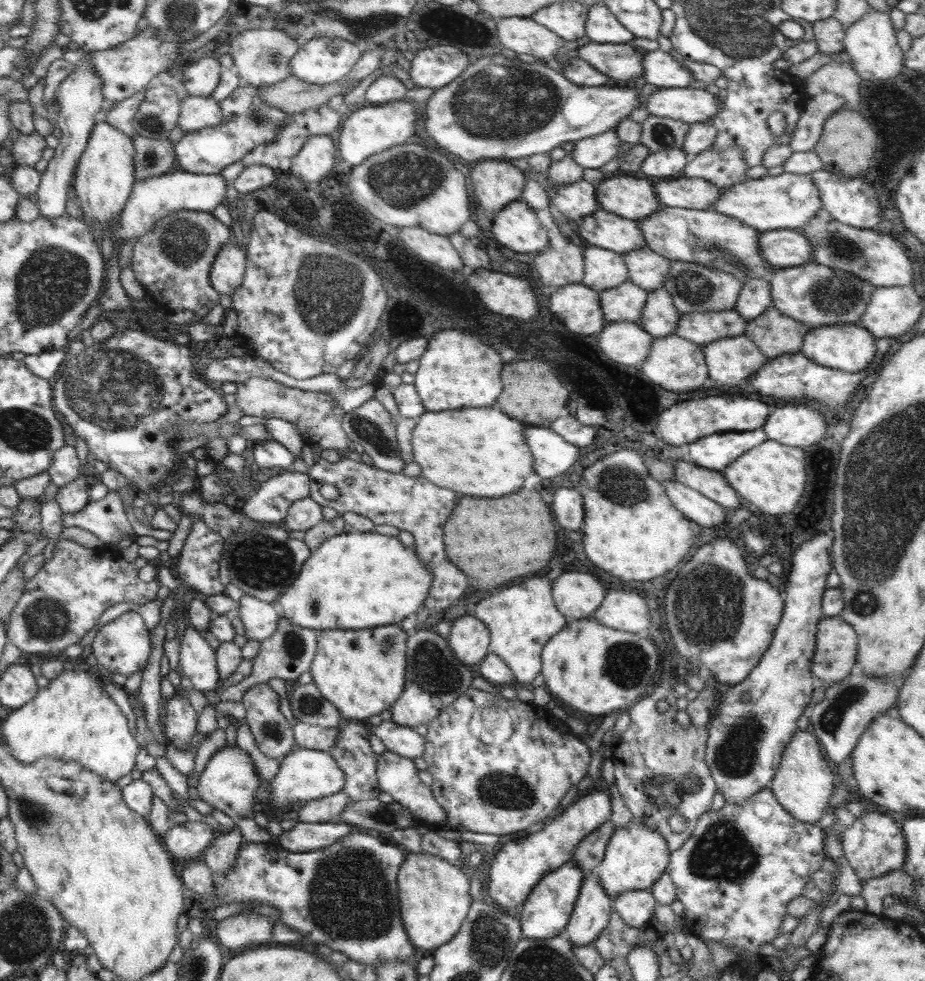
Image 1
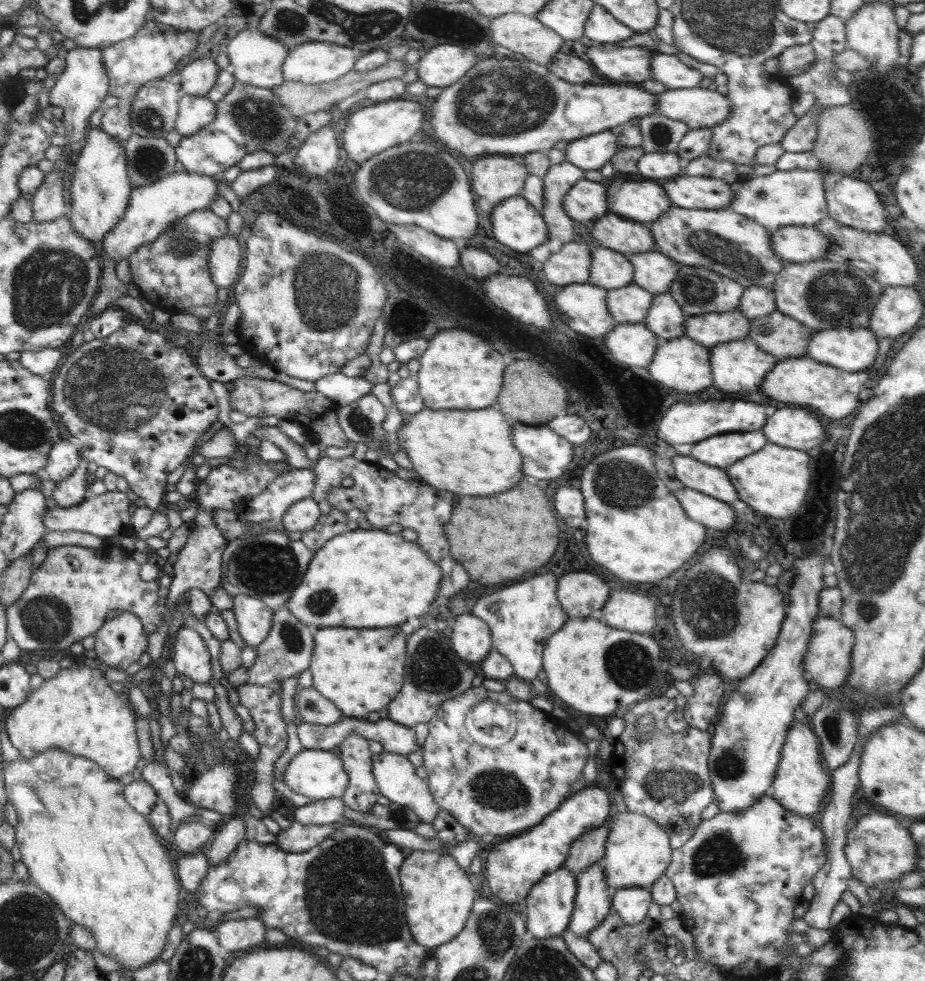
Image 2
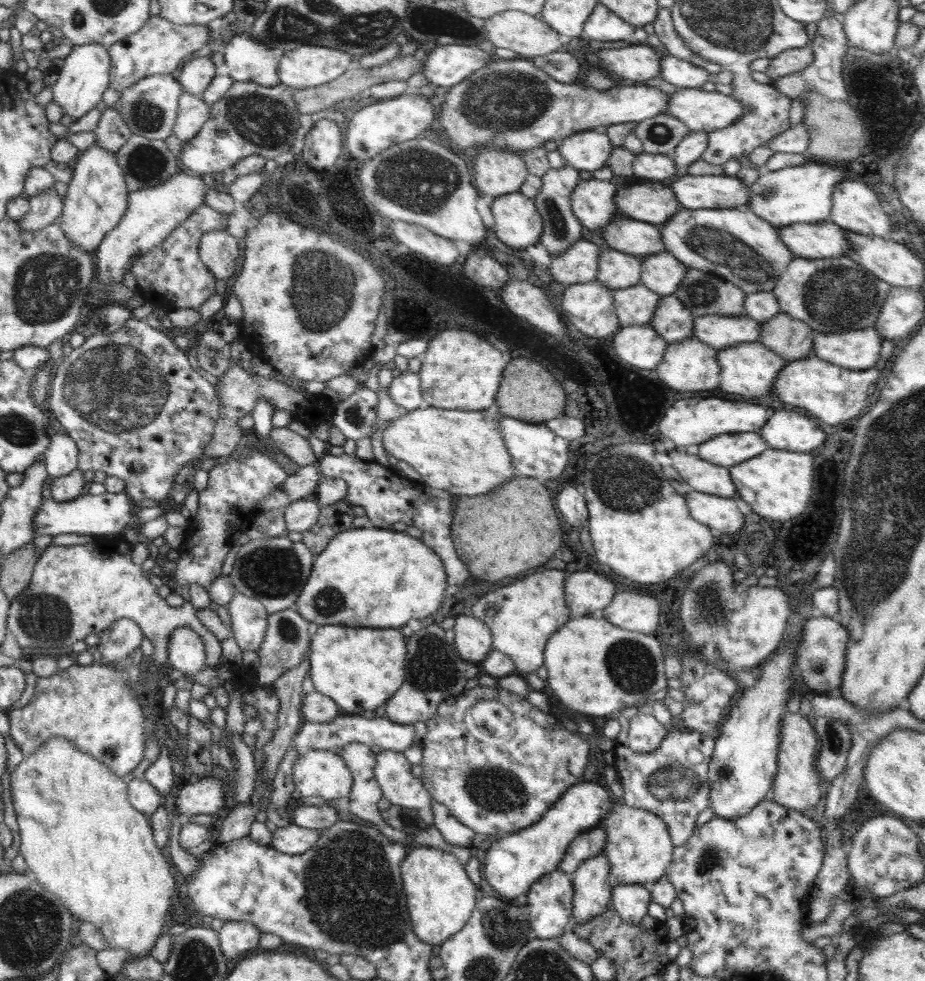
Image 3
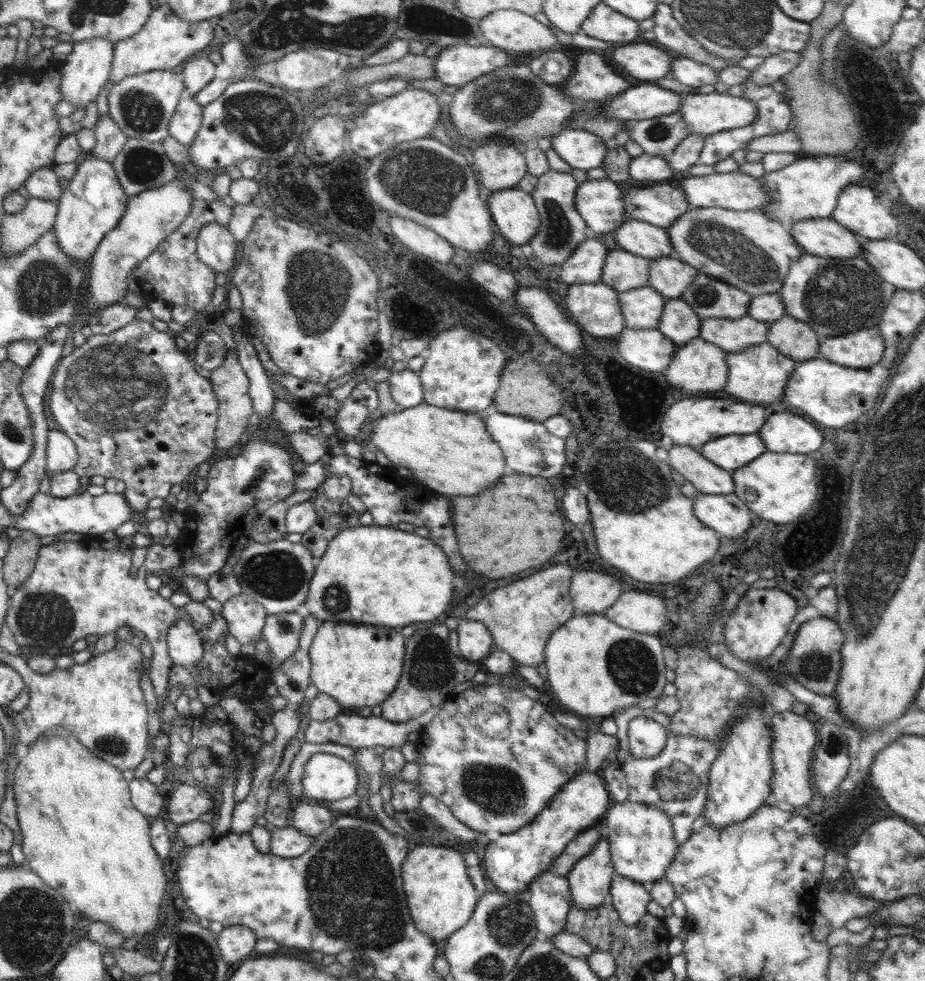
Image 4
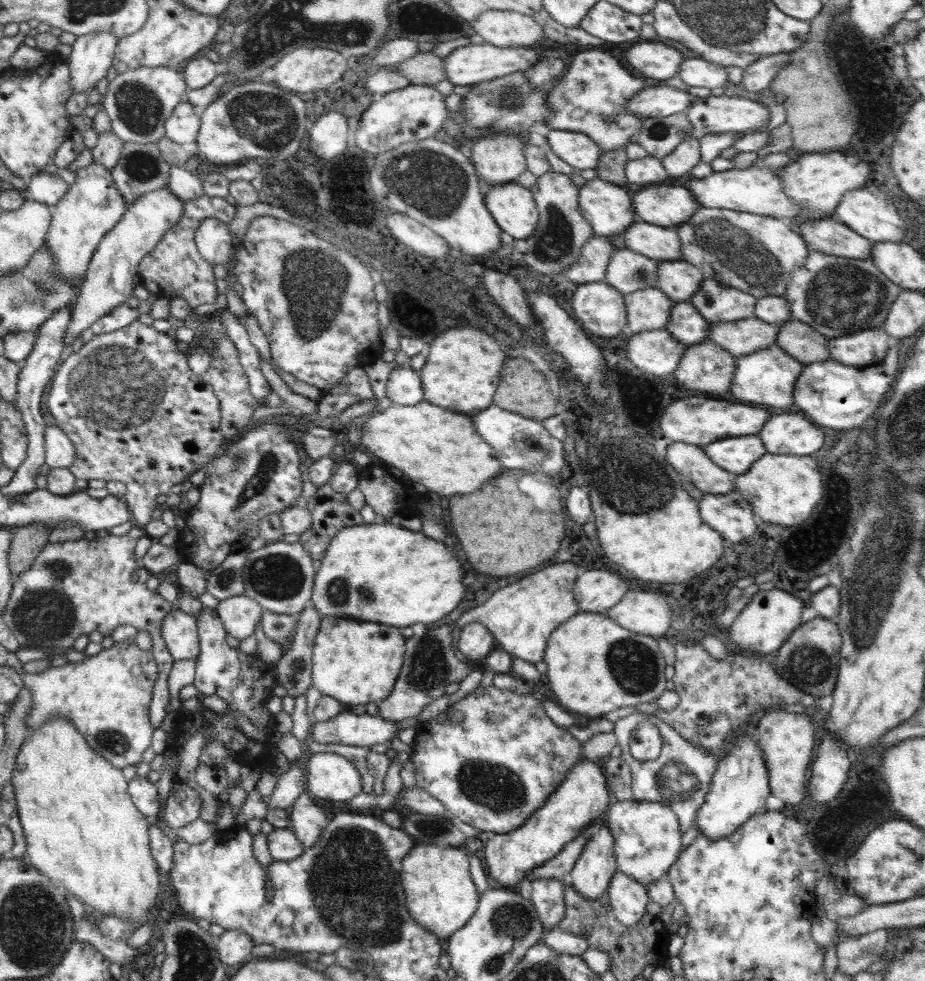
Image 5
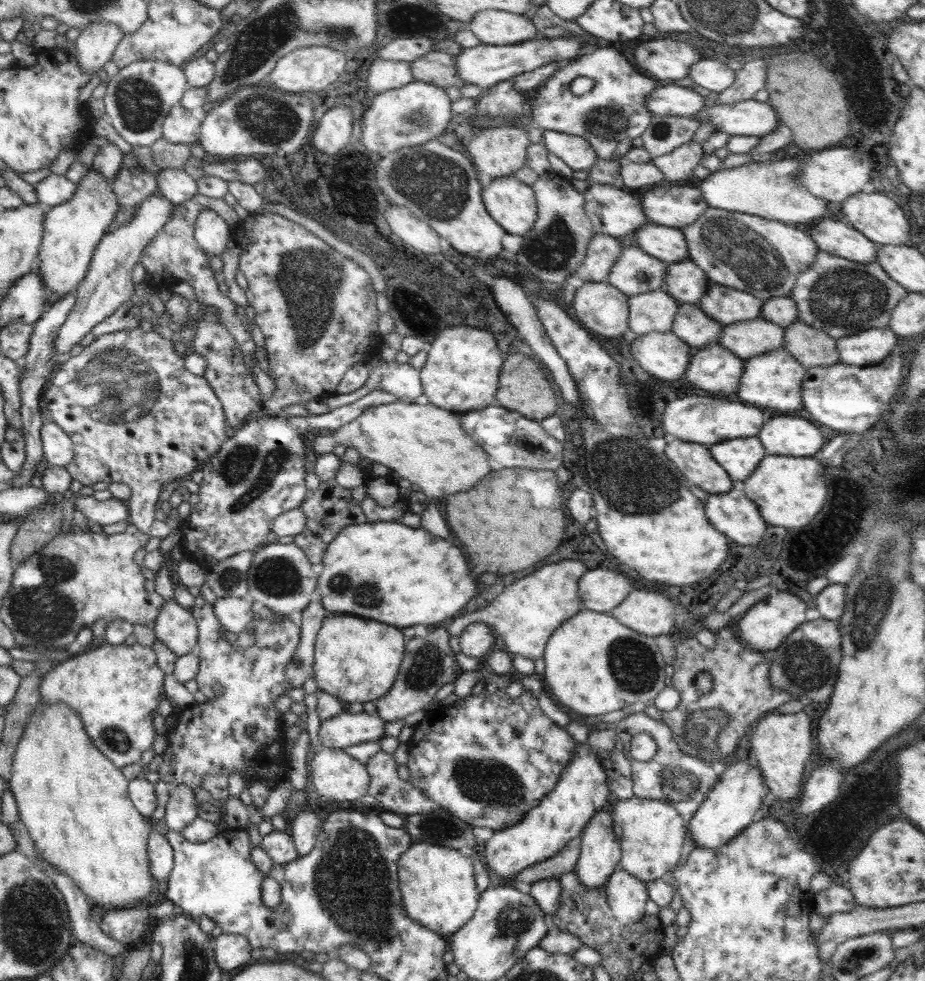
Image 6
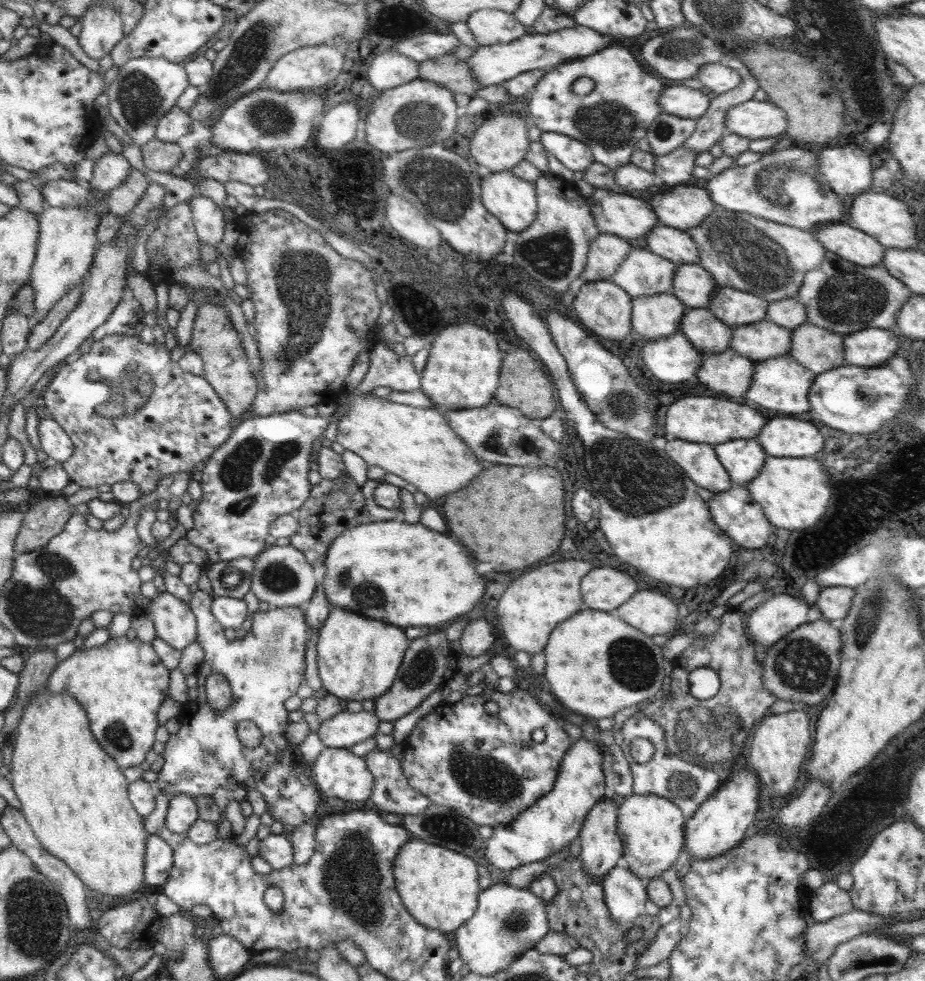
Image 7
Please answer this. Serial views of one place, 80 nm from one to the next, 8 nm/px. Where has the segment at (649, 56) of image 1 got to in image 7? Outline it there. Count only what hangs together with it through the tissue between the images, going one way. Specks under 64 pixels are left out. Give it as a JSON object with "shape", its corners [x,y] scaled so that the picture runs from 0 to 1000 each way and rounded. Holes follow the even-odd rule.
{"shape":[[[771,63],[757,68],[754,80],[761,86],[762,93],[778,96],[791,92],[803,81],[796,70],[790,70],[785,64]]]}

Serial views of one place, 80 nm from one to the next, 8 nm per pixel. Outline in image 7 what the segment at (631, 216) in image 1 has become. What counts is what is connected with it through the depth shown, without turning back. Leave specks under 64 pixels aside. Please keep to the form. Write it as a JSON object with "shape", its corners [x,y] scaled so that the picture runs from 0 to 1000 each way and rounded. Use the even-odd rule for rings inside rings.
{"shape":[[[744,188],[726,191],[720,197],[716,197],[716,194],[712,197],[707,196],[705,203],[701,206],[712,222],[714,228],[738,235],[755,230],[772,214],[774,209],[763,193]]]}

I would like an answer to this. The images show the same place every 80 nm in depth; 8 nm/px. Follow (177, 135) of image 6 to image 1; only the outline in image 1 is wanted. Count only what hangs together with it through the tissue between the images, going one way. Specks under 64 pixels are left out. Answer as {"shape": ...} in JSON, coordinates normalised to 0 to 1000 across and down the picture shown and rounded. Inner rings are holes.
{"shape":[[[204,97],[196,102],[195,120],[191,128],[205,136],[242,124],[242,117],[236,103],[228,98]]]}

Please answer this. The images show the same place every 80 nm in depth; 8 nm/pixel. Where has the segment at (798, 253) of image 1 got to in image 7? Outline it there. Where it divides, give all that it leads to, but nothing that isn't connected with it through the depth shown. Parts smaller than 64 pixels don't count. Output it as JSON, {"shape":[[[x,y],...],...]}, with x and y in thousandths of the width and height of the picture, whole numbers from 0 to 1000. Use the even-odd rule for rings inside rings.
{"shape":[[[917,227],[902,228],[884,231],[881,242],[889,251],[898,258],[923,269],[941,272],[955,269],[955,252],[945,242],[928,234]]]}

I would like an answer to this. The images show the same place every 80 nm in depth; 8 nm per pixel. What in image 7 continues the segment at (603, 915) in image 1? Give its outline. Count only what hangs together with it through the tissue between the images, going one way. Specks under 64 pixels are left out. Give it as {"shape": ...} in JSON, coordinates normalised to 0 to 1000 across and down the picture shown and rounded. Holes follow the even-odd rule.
{"shape":[[[656,808],[651,818],[644,818],[638,830],[634,832],[626,851],[628,869],[625,876],[629,879],[629,883],[631,883],[631,887],[637,891],[637,894],[641,896],[650,897],[657,888],[672,880],[672,855],[666,850],[668,817],[661,808]]]}

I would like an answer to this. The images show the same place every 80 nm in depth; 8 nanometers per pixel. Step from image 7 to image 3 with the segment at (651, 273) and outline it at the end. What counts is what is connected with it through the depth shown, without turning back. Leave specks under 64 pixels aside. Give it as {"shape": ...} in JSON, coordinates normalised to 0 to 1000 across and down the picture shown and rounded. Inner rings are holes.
{"shape":[[[659,252],[650,254],[645,285],[659,296],[675,295],[693,287],[693,265]]]}

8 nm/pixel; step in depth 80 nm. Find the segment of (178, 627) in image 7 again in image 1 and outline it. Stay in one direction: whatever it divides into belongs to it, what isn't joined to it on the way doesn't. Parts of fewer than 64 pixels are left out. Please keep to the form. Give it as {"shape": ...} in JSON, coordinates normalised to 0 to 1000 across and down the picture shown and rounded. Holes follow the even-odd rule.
{"shape":[[[201,638],[196,651],[192,683],[197,683],[202,699],[218,705],[231,703],[236,695],[232,663],[208,638]]]}

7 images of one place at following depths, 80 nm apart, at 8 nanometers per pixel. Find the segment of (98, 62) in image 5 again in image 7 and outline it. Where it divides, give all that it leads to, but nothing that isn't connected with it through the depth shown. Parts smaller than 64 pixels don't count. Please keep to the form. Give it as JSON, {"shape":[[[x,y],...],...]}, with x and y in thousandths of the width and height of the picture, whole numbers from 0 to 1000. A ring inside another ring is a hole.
{"shape":[[[104,1],[97,5],[88,18],[89,31],[84,38],[89,51],[102,59],[110,61],[135,37],[129,12],[117,1]]]}

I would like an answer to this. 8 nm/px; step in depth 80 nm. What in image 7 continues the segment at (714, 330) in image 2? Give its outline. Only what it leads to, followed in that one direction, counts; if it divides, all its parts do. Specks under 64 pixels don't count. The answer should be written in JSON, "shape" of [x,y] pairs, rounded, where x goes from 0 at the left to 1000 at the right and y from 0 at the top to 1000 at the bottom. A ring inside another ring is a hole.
{"shape":[[[825,325],[791,335],[789,355],[796,361],[814,368],[839,365],[853,361],[854,341],[856,341],[856,337],[853,335]]]}

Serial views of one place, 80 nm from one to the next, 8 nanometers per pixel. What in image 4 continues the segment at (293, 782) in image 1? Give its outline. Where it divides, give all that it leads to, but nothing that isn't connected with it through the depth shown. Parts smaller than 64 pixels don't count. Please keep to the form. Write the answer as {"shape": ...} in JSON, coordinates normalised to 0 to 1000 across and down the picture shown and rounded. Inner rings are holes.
{"shape":[[[356,767],[336,769],[324,795],[329,813],[365,817],[385,810],[388,803],[385,783],[374,774]]]}

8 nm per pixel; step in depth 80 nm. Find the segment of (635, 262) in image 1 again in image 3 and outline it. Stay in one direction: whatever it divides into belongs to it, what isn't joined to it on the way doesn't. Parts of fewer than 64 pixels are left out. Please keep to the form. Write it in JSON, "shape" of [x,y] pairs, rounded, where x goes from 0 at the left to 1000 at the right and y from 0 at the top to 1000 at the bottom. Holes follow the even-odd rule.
{"shape":[[[722,256],[690,261],[693,265],[693,287],[714,302],[729,301],[742,281],[744,272]]]}

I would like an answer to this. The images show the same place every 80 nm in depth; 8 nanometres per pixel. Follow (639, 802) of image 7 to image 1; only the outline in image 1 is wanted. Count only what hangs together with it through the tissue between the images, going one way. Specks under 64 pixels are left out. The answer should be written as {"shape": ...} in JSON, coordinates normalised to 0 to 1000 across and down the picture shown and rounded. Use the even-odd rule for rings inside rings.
{"shape":[[[685,835],[675,844],[665,846],[655,862],[655,870],[649,880],[648,900],[664,917],[670,910],[684,907],[703,908],[705,902],[719,890],[724,876],[720,855],[701,842],[690,840]]]}

